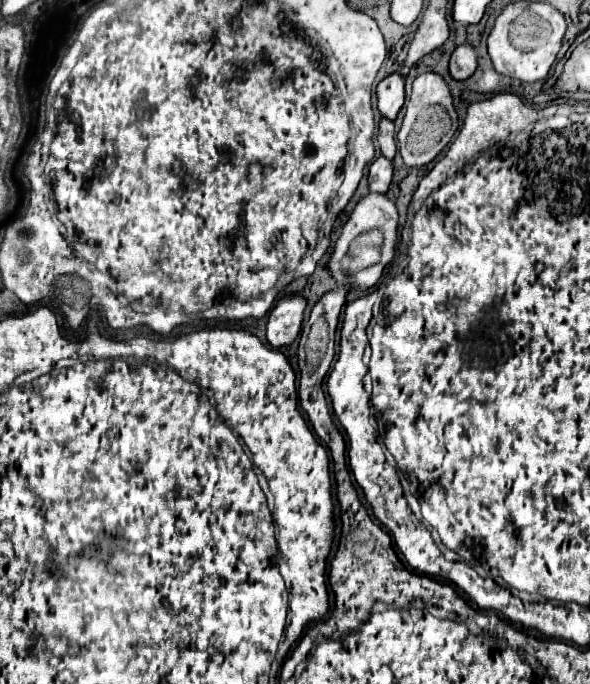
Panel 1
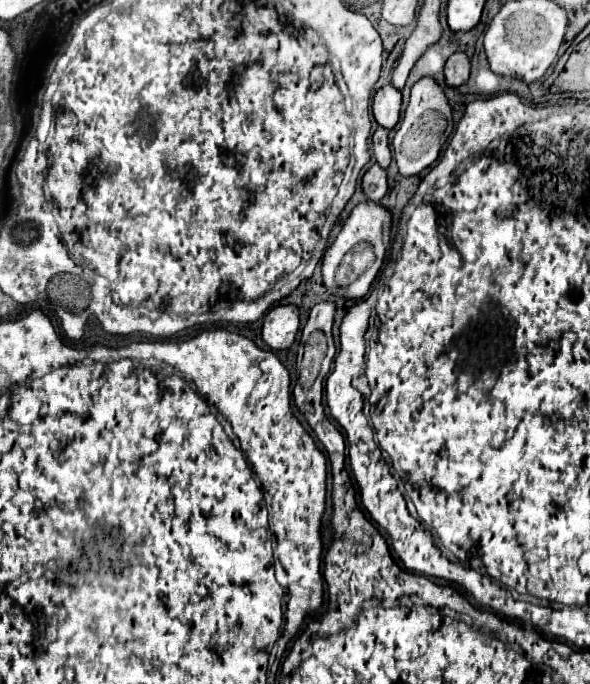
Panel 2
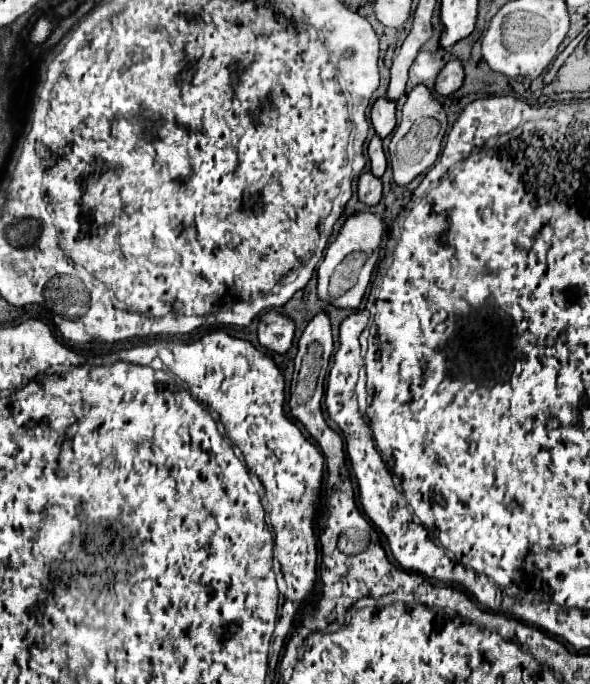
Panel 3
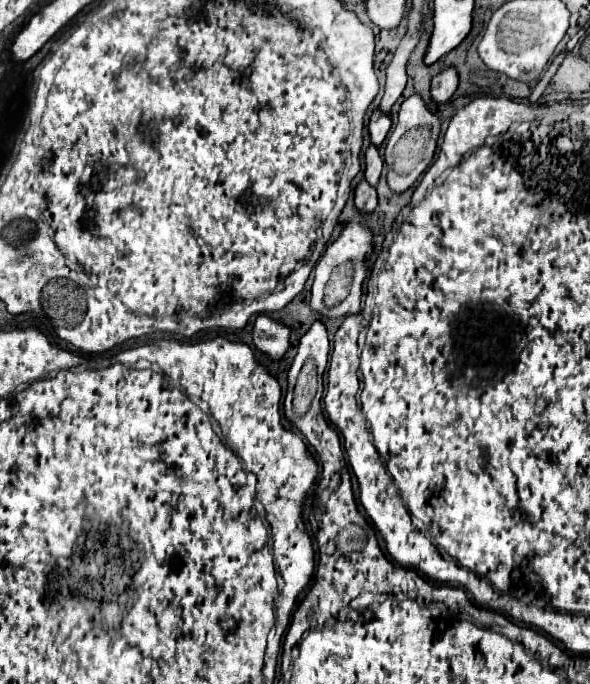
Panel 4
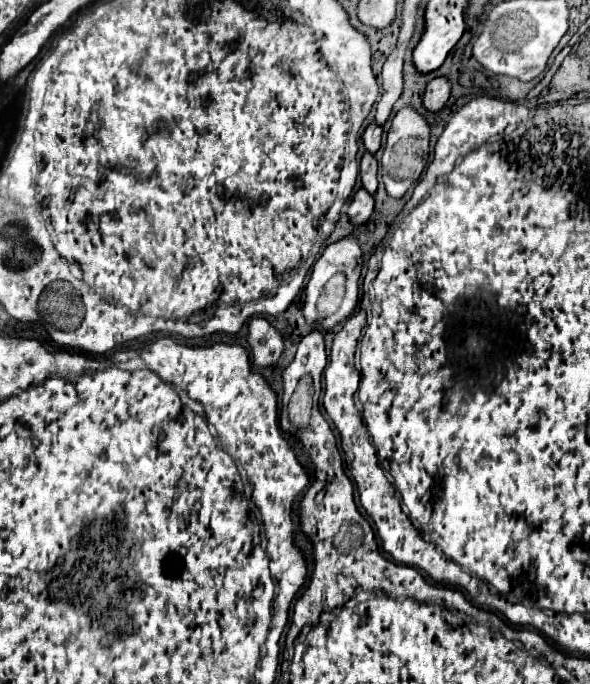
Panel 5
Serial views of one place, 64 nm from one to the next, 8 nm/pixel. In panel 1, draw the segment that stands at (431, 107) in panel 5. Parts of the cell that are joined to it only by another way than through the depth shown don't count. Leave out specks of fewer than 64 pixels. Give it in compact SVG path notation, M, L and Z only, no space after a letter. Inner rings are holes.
M462 44L458 46L452 56L450 56L450 64L448 64L448 72L454 80L466 80L474 74L478 62L476 62L476 50L470 44Z

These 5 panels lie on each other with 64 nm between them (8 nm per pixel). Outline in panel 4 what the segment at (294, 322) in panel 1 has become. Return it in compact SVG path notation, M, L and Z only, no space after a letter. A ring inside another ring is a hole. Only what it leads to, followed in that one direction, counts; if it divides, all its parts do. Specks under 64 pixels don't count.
M258 316L252 330L252 342L270 360L280 360L290 346L290 328L268 316Z

